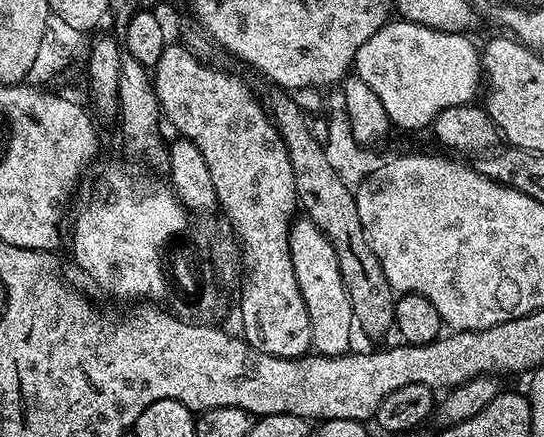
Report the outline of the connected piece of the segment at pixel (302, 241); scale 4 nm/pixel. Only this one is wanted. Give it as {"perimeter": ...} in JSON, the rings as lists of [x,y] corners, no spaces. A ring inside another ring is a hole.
{"perimeter":[[[301,217],[290,226],[289,252],[295,281],[299,281],[299,293],[303,293],[303,305],[307,305],[307,317],[311,321],[312,350],[318,355],[346,354],[353,331],[355,335],[355,324],[349,294],[343,285],[343,273],[339,273],[339,257],[335,257],[331,241],[327,241],[325,234],[308,217]]]}

